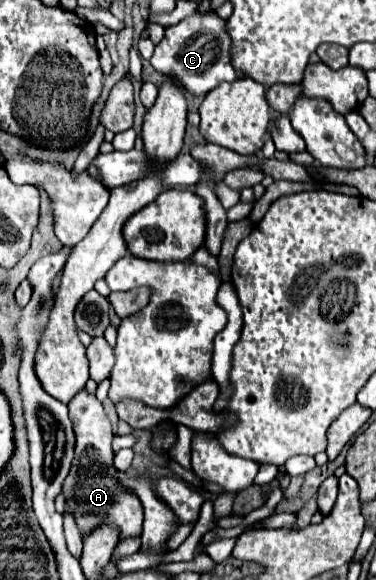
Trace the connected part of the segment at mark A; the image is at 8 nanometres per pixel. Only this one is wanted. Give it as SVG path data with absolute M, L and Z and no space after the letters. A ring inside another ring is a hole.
M81 389L77 397L73 397L69 403L69 417L73 421L73 429L77 435L77 447L71 473L67 475L63 485L63 495L67 499L65 509L75 517L83 537L103 523L115 523L121 529L121 539L141 535L143 505L133 493L123 489L115 479L117 469L113 467L113 451L111 451L113 431L109 417L103 411L103 405L97 401L93 393Z

